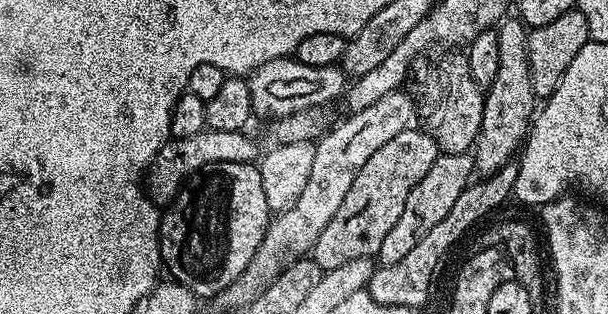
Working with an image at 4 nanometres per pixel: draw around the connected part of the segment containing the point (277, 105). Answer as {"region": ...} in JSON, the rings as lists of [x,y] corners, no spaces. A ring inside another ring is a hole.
{"region":[[[287,57],[264,61],[248,76],[252,93],[252,109],[257,118],[273,121],[309,107],[323,108],[332,99],[341,100],[348,87],[348,76],[341,66],[309,67],[300,60]]]}

